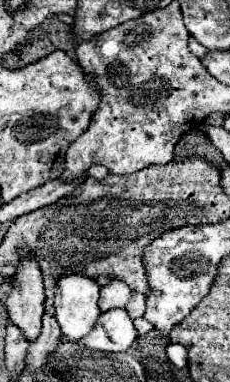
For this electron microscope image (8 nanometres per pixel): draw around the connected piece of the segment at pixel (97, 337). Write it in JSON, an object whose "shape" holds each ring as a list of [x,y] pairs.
{"shape":[[[109,309],[99,317],[95,329],[79,341],[79,345],[93,351],[119,353],[119,351],[127,351],[135,339],[137,339],[137,329],[133,325],[133,319],[127,315],[127,311]]]}

